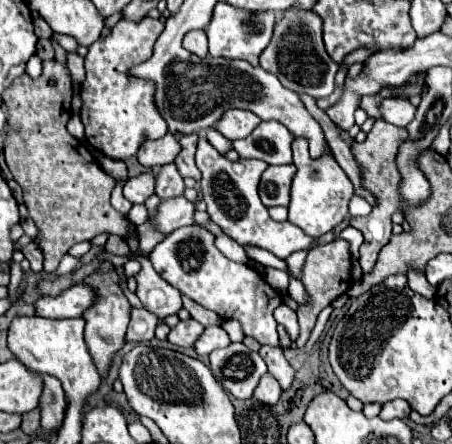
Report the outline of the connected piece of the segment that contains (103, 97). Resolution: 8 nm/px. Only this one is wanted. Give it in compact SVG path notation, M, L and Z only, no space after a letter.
M149 16L137 24L121 20L107 38L91 44L85 56L87 78L81 84L83 106L79 116L85 124L87 142L113 160L127 160L137 154L145 140L167 134L167 122L155 104L155 82L129 74L131 68L151 58L153 46L163 30L163 22Z

